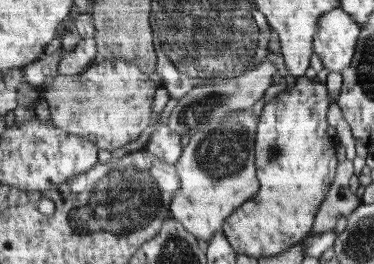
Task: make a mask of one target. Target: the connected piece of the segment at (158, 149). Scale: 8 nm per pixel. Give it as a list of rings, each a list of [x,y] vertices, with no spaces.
[[[167,124],[156,127],[146,144],[146,150],[156,157],[176,164],[184,151],[182,134],[174,132]]]

